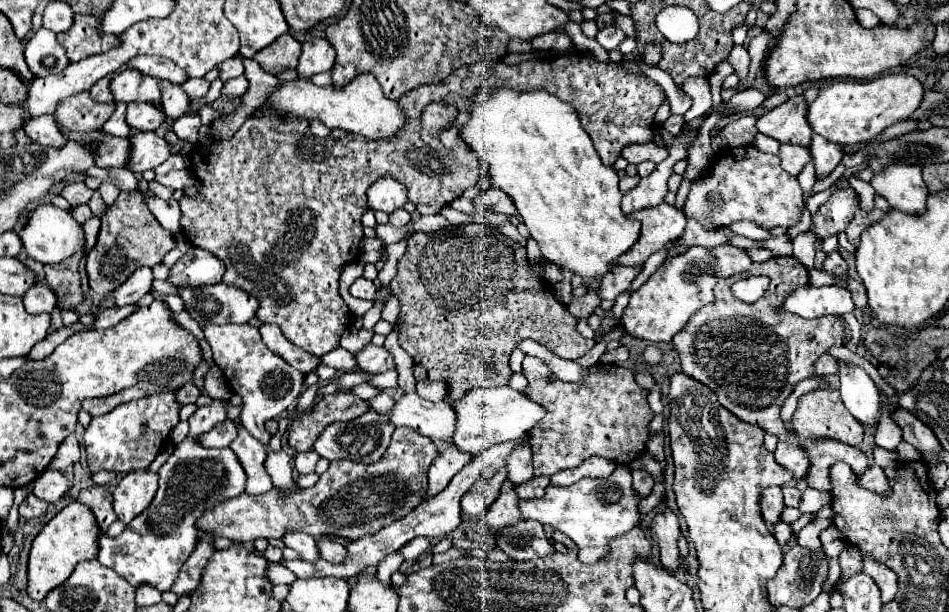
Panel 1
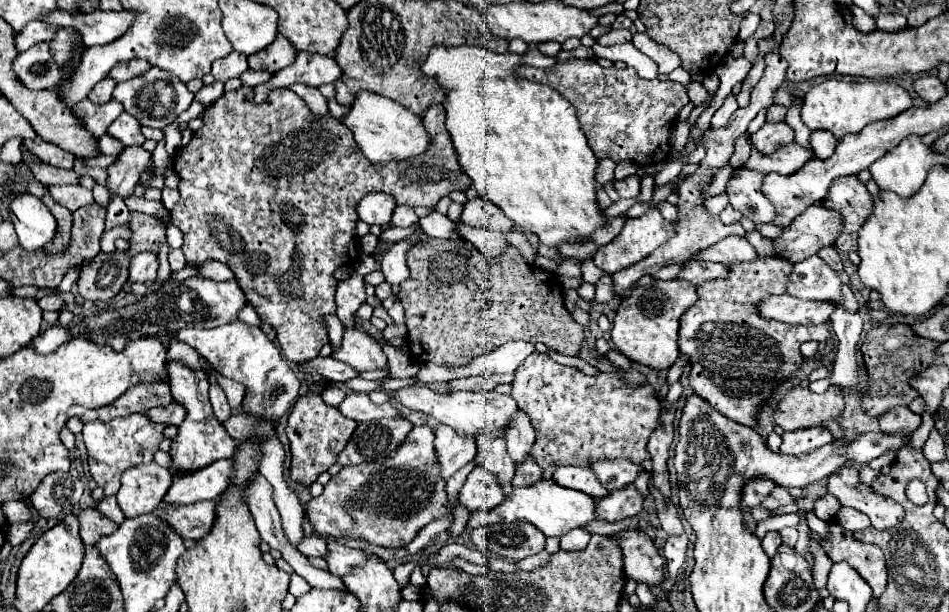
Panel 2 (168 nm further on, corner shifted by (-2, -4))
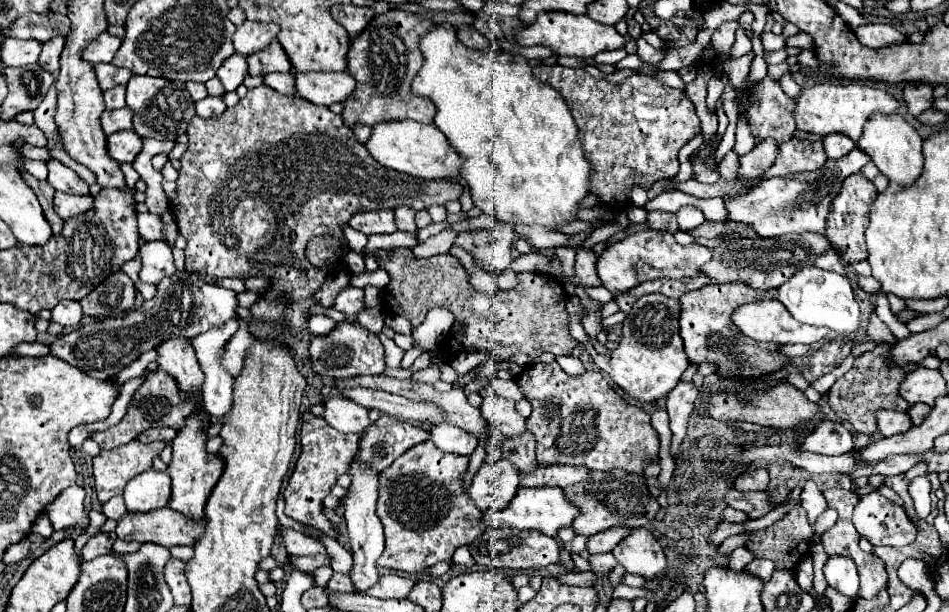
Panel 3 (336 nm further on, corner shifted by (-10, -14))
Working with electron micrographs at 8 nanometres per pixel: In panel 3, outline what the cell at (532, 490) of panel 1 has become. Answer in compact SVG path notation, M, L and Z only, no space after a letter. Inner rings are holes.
M527 431L519 437L505 437L501 453L505 459L515 463L519 471L533 471L537 469L537 459L535 459L535 439Z

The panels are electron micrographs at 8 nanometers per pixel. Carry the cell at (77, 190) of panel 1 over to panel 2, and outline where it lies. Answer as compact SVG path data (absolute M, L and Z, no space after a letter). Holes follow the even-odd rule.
M51 185L49 193L59 205L67 207L69 211L77 211L79 207L95 203L93 193L81 185Z

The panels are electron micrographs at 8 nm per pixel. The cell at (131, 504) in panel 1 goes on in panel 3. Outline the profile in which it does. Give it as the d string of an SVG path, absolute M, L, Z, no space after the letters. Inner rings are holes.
M147 469L145 473L133 477L125 487L125 507L127 511L153 511L167 507L171 491L169 471Z

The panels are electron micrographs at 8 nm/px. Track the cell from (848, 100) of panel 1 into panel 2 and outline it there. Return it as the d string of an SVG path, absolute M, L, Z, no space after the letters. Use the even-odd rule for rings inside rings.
M827 79L827 81L815 85L809 93L805 93L801 121L811 131L817 131L817 129L831 131L837 139L841 139L847 133L861 131L869 123L891 119L891 117L907 111L911 105L913 105L913 99L911 99L909 91L893 81L847 83L847 81Z

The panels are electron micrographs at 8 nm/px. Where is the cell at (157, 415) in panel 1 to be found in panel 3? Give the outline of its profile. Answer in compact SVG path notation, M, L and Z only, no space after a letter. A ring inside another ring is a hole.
M127 443L113 451L101 451L93 459L93 477L99 503L109 501L115 495L123 495L123 489L129 479L147 471L153 457L163 451L165 443Z

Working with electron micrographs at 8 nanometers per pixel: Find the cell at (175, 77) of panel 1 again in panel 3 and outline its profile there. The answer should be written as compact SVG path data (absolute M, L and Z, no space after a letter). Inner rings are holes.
M111 63L95 65L93 69L95 69L95 75L97 75L97 81L99 81L101 91L107 91L109 87L115 87L117 83L127 83L133 77L133 73L129 69L115 67Z

